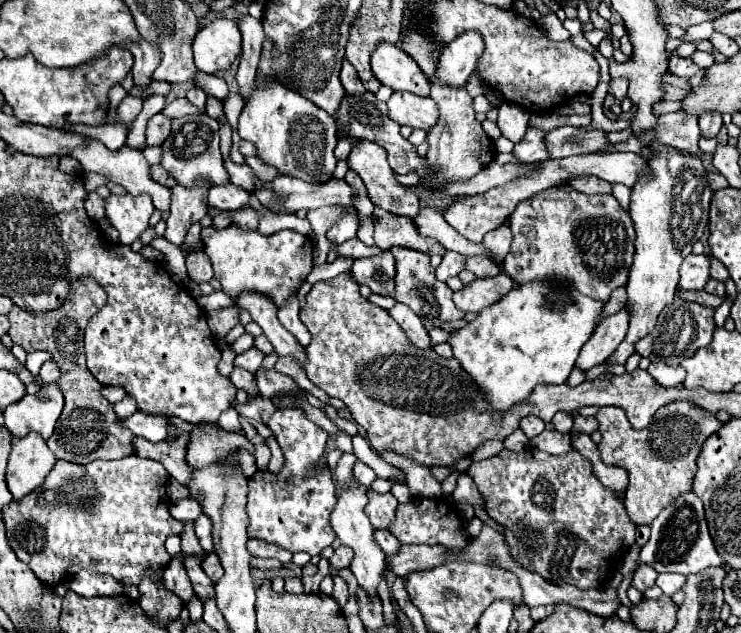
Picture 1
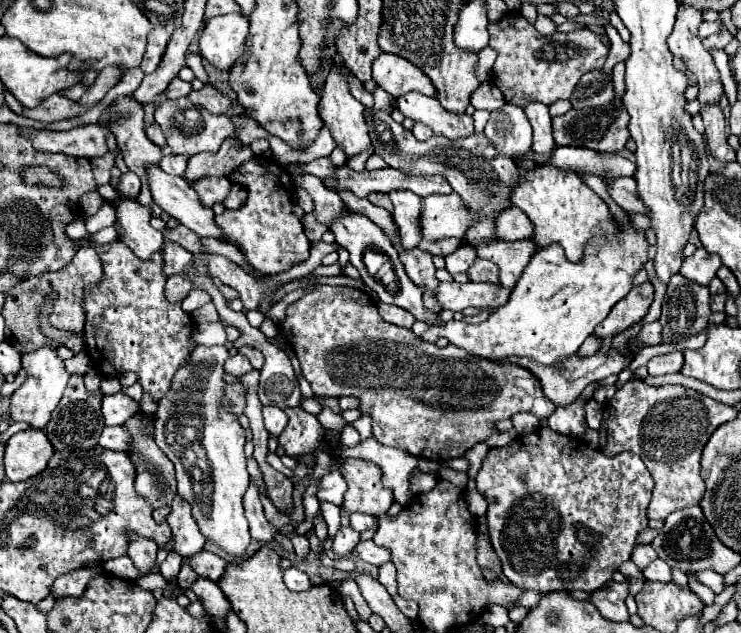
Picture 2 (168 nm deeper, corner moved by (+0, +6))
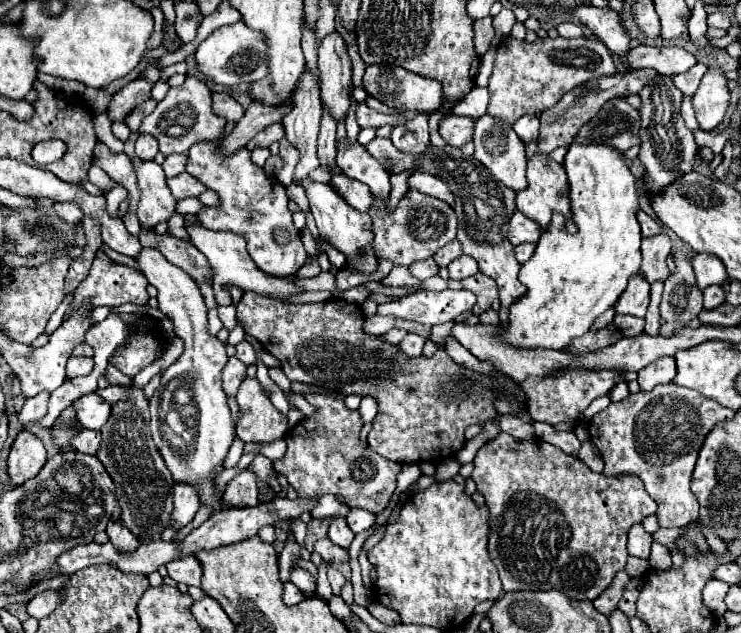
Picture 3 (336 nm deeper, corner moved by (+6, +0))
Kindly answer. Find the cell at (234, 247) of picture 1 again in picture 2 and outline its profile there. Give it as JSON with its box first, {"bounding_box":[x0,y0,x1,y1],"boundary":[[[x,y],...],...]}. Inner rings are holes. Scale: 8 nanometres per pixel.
{"bounding_box":[214,159,310,275],"boundary":[[[258,159],[246,161],[240,167],[236,167],[228,179],[236,185],[240,185],[242,189],[248,191],[248,199],[240,209],[226,209],[222,215],[216,215],[214,221],[216,225],[222,227],[224,235],[230,237],[246,255],[246,259],[254,265],[256,271],[260,271],[262,275],[276,275],[282,271],[288,271],[290,267],[302,263],[308,259],[310,255],[310,241],[304,235],[304,227],[302,221],[292,213],[292,193],[294,193],[294,183],[290,179],[290,173],[284,167],[276,167],[274,161],[266,161],[266,163],[258,163]]]}

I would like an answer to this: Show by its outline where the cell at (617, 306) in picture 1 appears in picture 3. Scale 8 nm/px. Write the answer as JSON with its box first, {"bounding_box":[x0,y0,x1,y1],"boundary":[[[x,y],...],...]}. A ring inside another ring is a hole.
{"bounding_box":[639,234,671,284],"boundary":[[[659,234],[650,238],[642,238],[641,253],[642,264],[639,274],[650,284],[662,280],[669,275],[666,264],[667,257],[671,254],[671,241],[665,234]]]}

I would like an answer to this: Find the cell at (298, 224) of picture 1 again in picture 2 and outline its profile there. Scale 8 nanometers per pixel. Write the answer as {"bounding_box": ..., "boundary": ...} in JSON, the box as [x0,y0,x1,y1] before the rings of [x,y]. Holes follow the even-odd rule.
{"bounding_box":[224,185,248,209],"boundary":[[[232,185],[228,197],[224,199],[224,207],[226,207],[226,209],[238,209],[238,207],[242,207],[244,201],[246,201],[246,195],[248,195],[248,193],[246,193],[240,185]]]}

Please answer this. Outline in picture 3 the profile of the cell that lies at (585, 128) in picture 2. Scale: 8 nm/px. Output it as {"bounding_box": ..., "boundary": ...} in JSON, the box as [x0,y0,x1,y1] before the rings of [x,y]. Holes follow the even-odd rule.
{"bounding_box":[574,97,638,153],"boundary":[[[622,97],[610,99],[594,119],[590,119],[582,131],[574,137],[574,143],[594,143],[610,145],[624,153],[626,149],[638,145],[638,111],[630,107]]]}

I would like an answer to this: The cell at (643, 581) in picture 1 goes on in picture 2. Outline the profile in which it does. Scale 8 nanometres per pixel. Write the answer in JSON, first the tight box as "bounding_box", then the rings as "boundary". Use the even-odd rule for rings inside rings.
{"bounding_box":[632,545,656,569],"boundary":[[[636,545],[634,551],[632,551],[632,561],[634,561],[640,569],[648,567],[654,559],[656,559],[656,551],[652,549],[652,545]]]}

